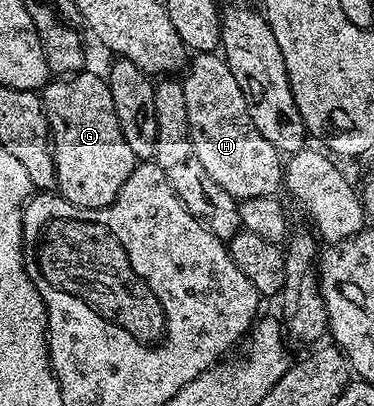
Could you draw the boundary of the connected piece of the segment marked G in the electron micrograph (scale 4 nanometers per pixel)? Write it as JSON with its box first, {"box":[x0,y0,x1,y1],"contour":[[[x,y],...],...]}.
{"box":[41,73,137,210],"contour":[[[87,73],[48,81],[41,90],[41,99],[51,129],[59,197],[78,210],[100,210],[113,204],[121,184],[134,172],[137,159],[125,144],[125,136],[121,136],[106,77]]]}

